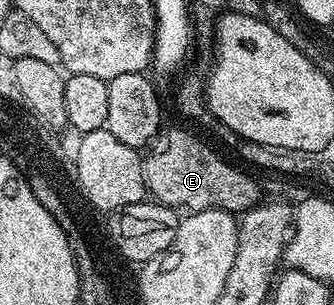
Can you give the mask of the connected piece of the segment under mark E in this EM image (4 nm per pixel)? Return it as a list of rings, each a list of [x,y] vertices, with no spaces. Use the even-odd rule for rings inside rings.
[[[183,128],[160,131],[149,151],[148,156],[142,157],[143,186],[154,203],[179,210],[188,208],[191,212],[215,208],[232,214],[242,214],[260,203],[259,184],[253,177],[222,160],[205,141]]]

